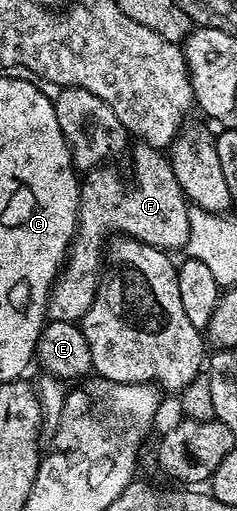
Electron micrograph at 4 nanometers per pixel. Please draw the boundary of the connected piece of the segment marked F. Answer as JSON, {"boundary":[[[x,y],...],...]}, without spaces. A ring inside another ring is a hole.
{"boundary":[[[141,141],[131,147],[131,154],[132,182],[127,182],[118,171],[108,170],[112,168],[97,168],[83,175],[79,225],[76,226],[76,235],[68,250],[64,268],[48,298],[48,316],[51,320],[79,323],[86,316],[90,304],[94,304],[102,281],[104,234],[119,232],[165,252],[173,252],[179,246],[181,249],[188,245],[191,207],[184,189],[180,187],[178,176],[174,176],[171,157],[163,149]]]}

